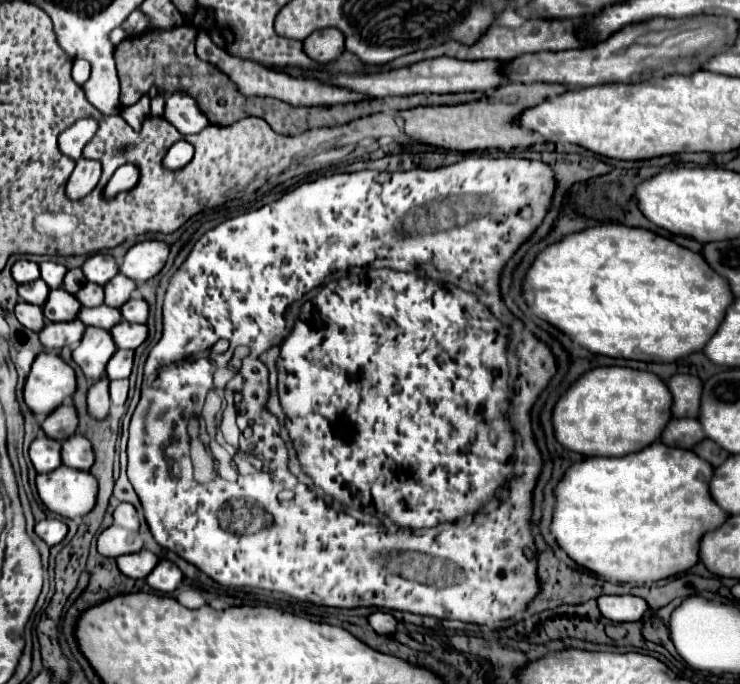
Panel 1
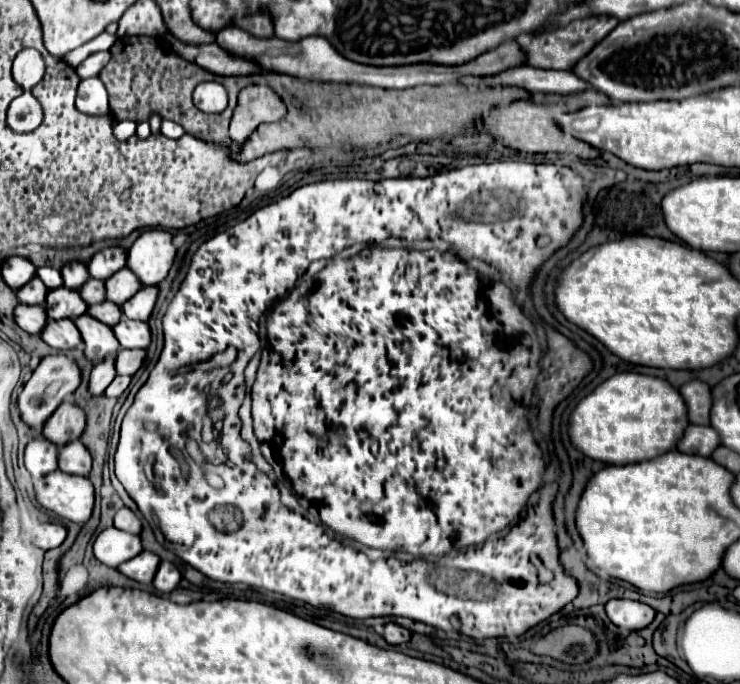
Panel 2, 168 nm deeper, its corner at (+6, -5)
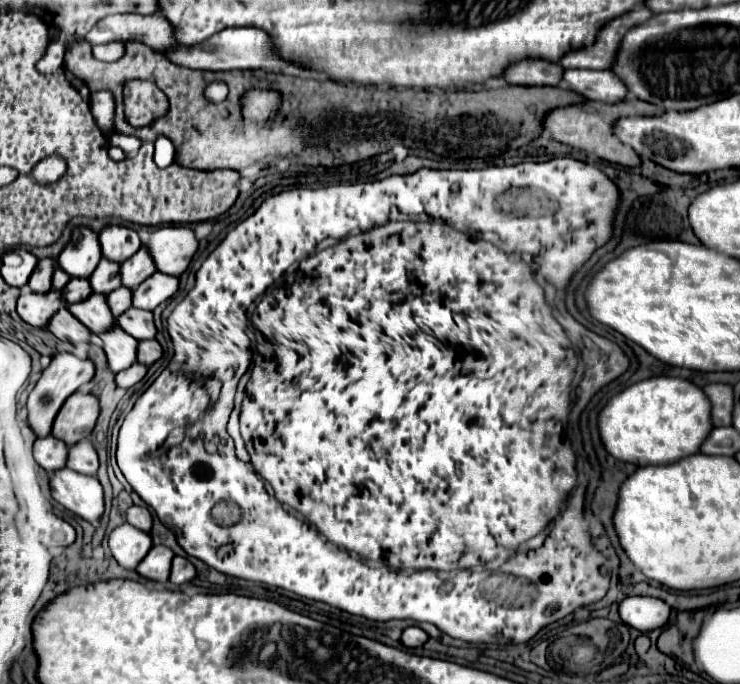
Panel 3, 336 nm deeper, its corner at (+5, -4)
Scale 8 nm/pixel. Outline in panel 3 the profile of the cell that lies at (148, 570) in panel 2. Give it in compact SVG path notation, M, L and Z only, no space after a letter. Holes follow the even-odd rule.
M153 546L149 556L143 558L143 562L139 564L137 572L149 580L157 580L157 582L167 582L169 574L171 574L171 560L173 560L173 550L167 546Z

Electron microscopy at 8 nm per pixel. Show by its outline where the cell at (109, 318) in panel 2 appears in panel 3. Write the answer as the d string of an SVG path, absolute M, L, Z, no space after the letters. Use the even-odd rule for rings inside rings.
M123 286L107 296L109 308L111 308L111 312L113 312L115 318L121 316L127 308L131 308L131 296L133 296L133 290L131 288L123 288Z

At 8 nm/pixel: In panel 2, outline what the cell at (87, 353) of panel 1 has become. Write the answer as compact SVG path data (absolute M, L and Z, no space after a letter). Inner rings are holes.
M84 315L84 317L78 317L74 319L80 335L82 335L82 341L84 341L84 357L92 363L100 363L104 361L106 357L114 355L120 345L118 345L118 339L114 337L112 329L102 325L100 321L94 321L90 319L90 315Z

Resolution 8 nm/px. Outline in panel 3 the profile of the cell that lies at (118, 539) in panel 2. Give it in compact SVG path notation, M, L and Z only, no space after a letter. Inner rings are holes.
M131 524L117 526L109 536L111 554L123 568L131 568L131 570L139 566L139 562L147 556L151 546L153 546L151 536Z

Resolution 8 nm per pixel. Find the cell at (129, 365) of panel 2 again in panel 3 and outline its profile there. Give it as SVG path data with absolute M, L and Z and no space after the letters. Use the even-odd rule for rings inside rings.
M153 338L153 340L141 340L139 348L137 348L137 362L151 366L155 360L159 360L163 354L161 344Z

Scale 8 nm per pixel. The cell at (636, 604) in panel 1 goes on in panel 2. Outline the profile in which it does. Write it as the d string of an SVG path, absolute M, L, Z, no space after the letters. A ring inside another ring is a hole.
M610 599L606 605L608 619L626 631L638 631L652 623L656 611L650 605L644 605L640 601L630 599Z

